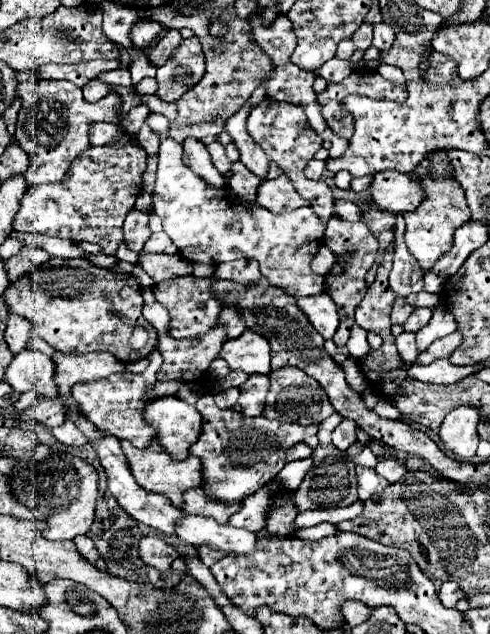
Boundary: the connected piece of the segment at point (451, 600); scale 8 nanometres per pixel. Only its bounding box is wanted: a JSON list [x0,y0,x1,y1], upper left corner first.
[439,582,465,608]

